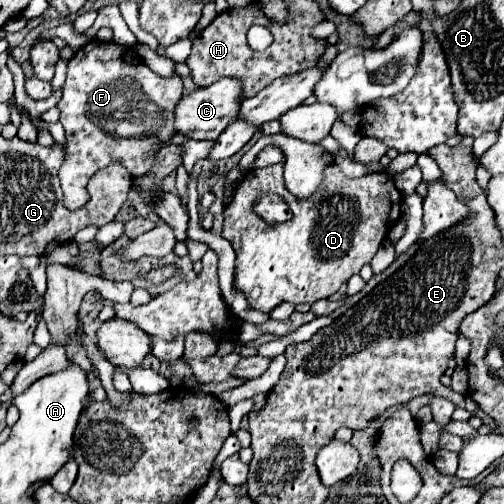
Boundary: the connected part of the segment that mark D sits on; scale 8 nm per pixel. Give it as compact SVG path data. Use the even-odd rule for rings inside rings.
M274 164L266 168L254 168L250 170L242 184L238 184L238 192L234 192L232 202L224 210L224 228L222 236L234 244L236 250L236 286L242 288L242 292L248 298L250 308L270 312L280 302L290 304L312 304L314 300L328 298L334 294L352 274L358 274L362 266L370 264L372 256L376 254L378 246L386 240L386 234L392 224L400 218L400 202L402 194L394 186L394 180L386 172L374 172L362 178L346 178L338 168L332 168L334 180L322 182L322 198L318 198L318 192L310 200L294 200L294 196L284 186L284 164ZM274 192L284 198L288 208L292 210L292 220L282 224L268 224L264 218L260 218L254 212L254 204L262 194Z

